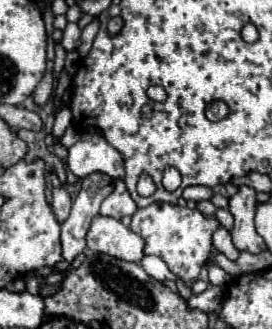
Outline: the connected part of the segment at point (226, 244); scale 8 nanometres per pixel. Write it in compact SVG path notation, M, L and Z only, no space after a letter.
M220 227L214 235L212 235L212 243L214 243L214 247L220 251L220 253L224 253L230 261L236 261L238 259L238 251L236 251L236 247L232 245L232 237L230 237L230 233L224 229L224 227Z

